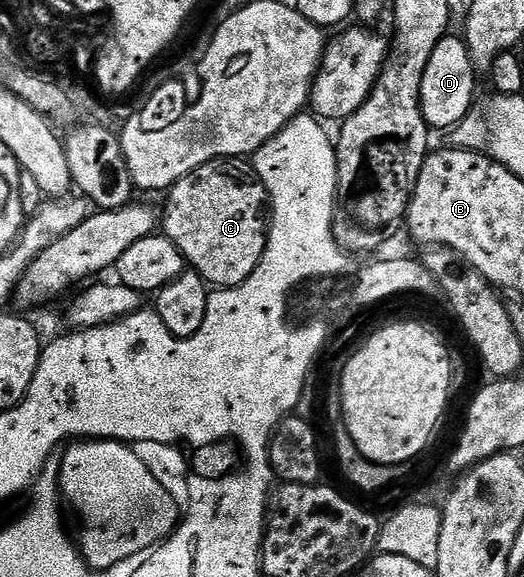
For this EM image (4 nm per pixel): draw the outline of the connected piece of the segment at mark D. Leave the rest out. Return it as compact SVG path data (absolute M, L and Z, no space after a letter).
M454 34L444 36L427 63L421 84L421 104L423 117L428 129L455 128L471 112L475 100L475 75L477 69L466 43Z

